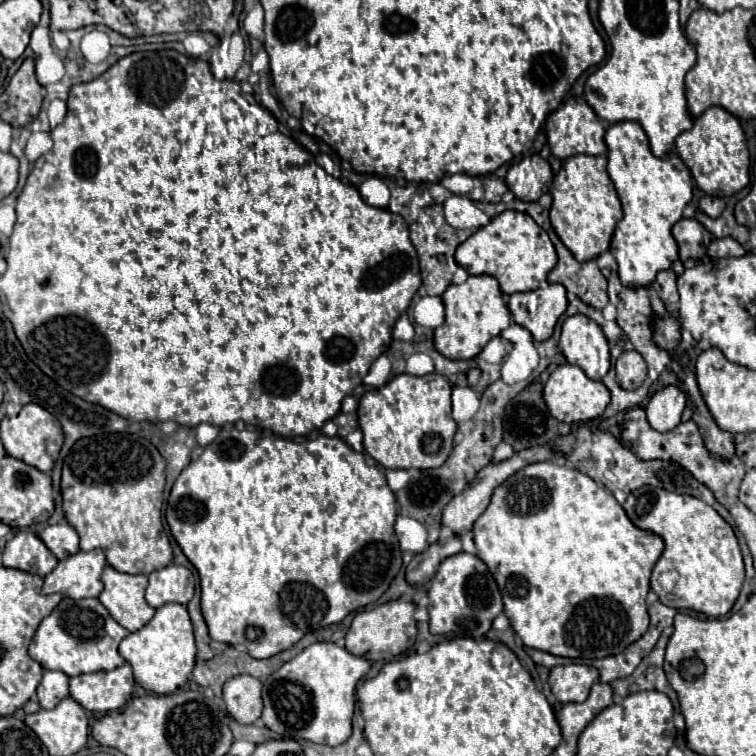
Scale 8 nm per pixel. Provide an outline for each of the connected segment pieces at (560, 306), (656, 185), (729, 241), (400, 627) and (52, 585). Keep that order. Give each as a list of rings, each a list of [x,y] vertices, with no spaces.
[[[546,284],[532,292],[518,292],[508,300],[514,322],[524,326],[538,342],[552,336],[566,304],[566,288],[562,288],[562,284]]]
[[[622,120],[608,126],[604,134],[608,146],[608,174],[622,202],[624,218],[618,222],[610,242],[610,252],[618,262],[622,284],[648,286],[660,270],[678,258],[678,246],[670,228],[682,218],[684,206],[692,200],[692,176],[676,152],[656,158],[650,152],[648,136],[638,122]]]
[[[720,238],[720,240],[712,240],[708,254],[712,258],[724,258],[724,256],[744,256],[746,250],[742,244],[738,244],[734,238]]]
[[[392,600],[382,606],[372,608],[370,612],[358,612],[352,620],[350,630],[346,632],[346,650],[364,660],[388,660],[396,654],[406,652],[416,640],[416,620],[414,604],[410,600]]]
[[[100,548],[84,552],[80,550],[58,566],[44,578],[42,594],[58,592],[68,598],[96,598],[102,592],[102,570],[106,566],[106,556]]]

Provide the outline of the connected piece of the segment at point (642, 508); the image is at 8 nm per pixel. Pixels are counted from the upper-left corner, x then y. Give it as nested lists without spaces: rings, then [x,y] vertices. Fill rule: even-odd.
[[[642,486],[638,490],[632,490],[626,498],[626,502],[622,504],[624,512],[628,514],[628,518],[640,528],[640,530],[650,530],[654,534],[658,534],[664,544],[666,550],[662,552],[660,560],[656,562],[654,570],[652,570],[652,580],[650,586],[652,590],[658,594],[660,602],[672,608],[680,608],[680,610],[696,610],[702,612],[706,616],[724,616],[732,610],[742,582],[744,582],[744,562],[742,562],[742,552],[738,546],[738,538],[734,534],[734,530],[730,528],[730,524],[708,504],[704,504],[702,500],[688,496],[688,494],[676,494],[676,492],[668,492],[664,488],[656,488],[656,486]],[[664,570],[678,570],[680,572],[680,580],[676,582],[674,590],[668,594],[666,590],[670,590],[670,585],[673,584],[673,577],[670,571],[667,574],[662,574],[660,584],[658,584],[658,574]]]

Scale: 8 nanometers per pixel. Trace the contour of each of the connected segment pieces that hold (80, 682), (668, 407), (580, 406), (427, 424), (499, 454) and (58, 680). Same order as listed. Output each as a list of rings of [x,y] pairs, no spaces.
[[[124,664],[112,672],[94,672],[70,678],[70,696],[90,712],[112,712],[122,708],[134,688],[132,668]]]
[[[666,386],[658,390],[646,406],[646,416],[650,426],[658,432],[668,432],[676,428],[680,424],[684,406],[686,406],[686,396],[678,386]]]
[[[562,364],[550,374],[550,378],[544,386],[544,402],[550,410],[550,414],[560,422],[566,422],[566,424],[586,422],[586,420],[594,420],[594,418],[602,416],[602,412],[606,410],[606,406],[610,402],[610,392],[602,382],[590,380],[578,366]]]
[[[396,374],[390,382],[380,388],[368,390],[358,404],[358,424],[364,434],[364,450],[384,468],[438,468],[446,462],[452,452],[452,438],[456,432],[456,422],[452,420],[450,406],[452,386],[442,374],[426,374],[426,376],[410,376]]]
[[[500,442],[492,454],[492,462],[504,462],[504,460],[510,460],[514,456],[514,450],[510,444],[506,442]]]
[[[46,670],[38,686],[38,704],[46,710],[52,710],[60,700],[68,696],[68,676],[64,672]]]

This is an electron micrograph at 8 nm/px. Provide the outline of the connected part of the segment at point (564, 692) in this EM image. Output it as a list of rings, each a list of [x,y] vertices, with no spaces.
[[[584,664],[554,666],[548,676],[548,684],[558,702],[584,702],[592,684],[598,680],[598,670]]]

